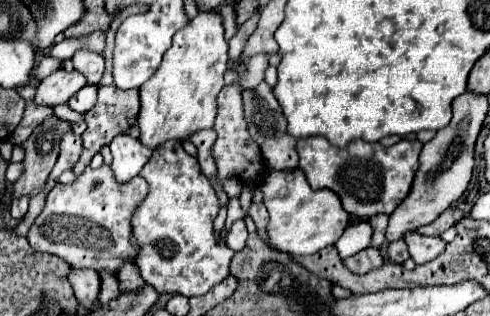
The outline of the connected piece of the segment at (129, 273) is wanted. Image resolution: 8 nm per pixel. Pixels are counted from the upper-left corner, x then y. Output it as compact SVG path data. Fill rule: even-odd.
M125 263L125 267L121 267L119 271L119 289L123 291L137 291L143 287L143 279L137 271L137 267L133 263Z

